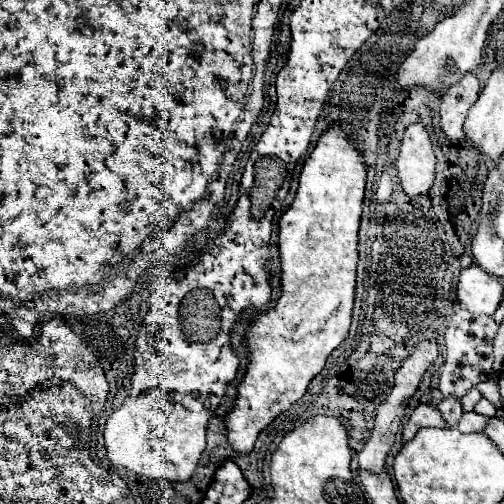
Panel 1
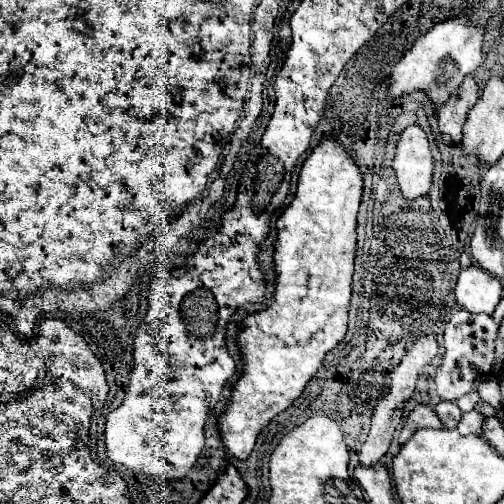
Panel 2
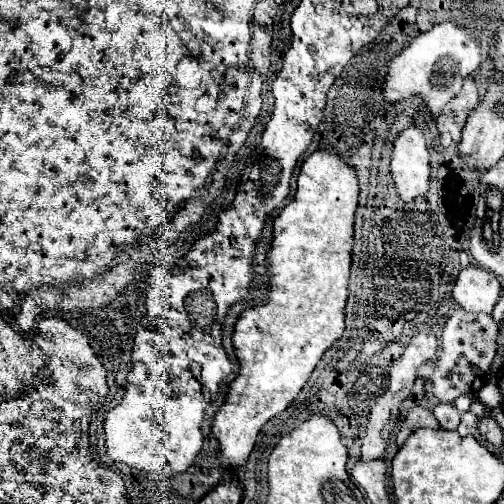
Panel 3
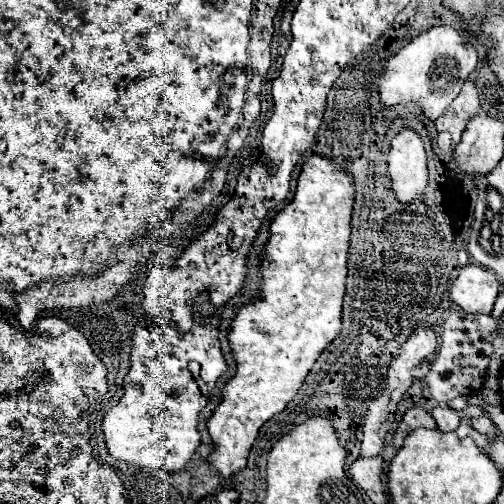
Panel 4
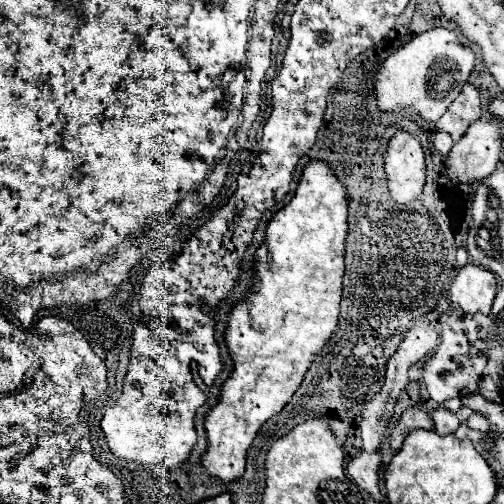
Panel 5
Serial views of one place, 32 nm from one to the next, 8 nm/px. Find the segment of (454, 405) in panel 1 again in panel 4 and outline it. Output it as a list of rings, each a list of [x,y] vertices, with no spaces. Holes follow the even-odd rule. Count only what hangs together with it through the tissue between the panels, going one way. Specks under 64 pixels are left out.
[[[446,404],[436,406],[430,414],[432,414],[432,418],[436,420],[436,426],[438,426],[440,432],[454,432],[454,430],[458,428],[458,424],[460,424],[458,412],[452,410],[452,408],[448,408]]]

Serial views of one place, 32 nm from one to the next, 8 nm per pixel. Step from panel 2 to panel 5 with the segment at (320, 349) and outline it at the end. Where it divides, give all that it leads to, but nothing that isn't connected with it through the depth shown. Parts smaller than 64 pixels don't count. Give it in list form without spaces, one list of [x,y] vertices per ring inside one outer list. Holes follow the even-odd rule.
[[[314,160],[306,166],[294,198],[278,210],[266,226],[264,248],[254,254],[252,296],[238,300],[228,316],[224,340],[234,362],[232,374],[224,380],[218,404],[204,416],[204,430],[208,436],[208,450],[200,458],[206,474],[230,484],[240,480],[246,464],[246,450],[252,444],[258,428],[278,414],[298,390],[312,358],[328,342],[338,320],[344,276],[344,242],[348,232],[348,200],[342,182],[332,174],[330,166]]]

